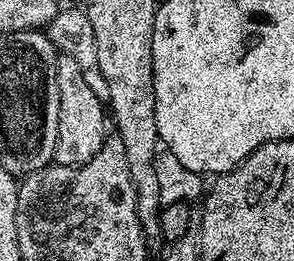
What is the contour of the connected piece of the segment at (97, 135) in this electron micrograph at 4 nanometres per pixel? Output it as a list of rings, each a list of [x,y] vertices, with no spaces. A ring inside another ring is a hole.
[[[57,54],[56,80],[58,81],[58,137],[56,138],[55,162],[76,167],[90,161],[98,149],[102,149],[106,128],[106,107],[101,99],[94,97],[94,89],[74,61],[74,57]]]

